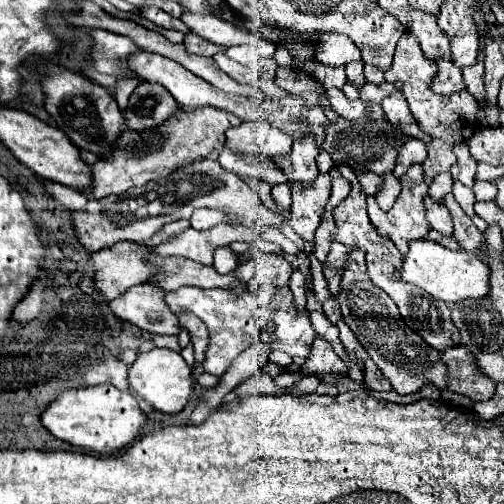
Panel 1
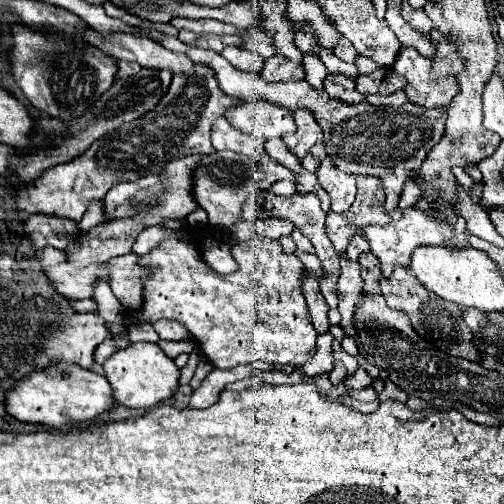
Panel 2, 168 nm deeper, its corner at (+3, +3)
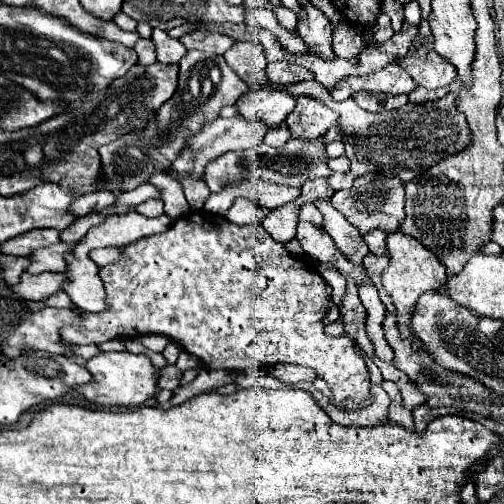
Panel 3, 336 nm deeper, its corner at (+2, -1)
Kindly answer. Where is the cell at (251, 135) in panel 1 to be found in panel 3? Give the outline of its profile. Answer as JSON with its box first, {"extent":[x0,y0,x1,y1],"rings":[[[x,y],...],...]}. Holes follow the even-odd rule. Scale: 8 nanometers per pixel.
{"extent":[237,88,295,128],"rings":[[[253,88],[237,100],[239,114],[249,122],[265,122],[267,128],[277,128],[295,108],[295,100],[285,92],[271,92],[267,88]]]}

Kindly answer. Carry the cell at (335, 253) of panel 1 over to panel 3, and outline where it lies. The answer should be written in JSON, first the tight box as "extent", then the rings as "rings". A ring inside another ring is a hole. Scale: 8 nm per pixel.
{"extent":[365,230,385,256],"rings":[[[373,230],[369,234],[365,234],[365,242],[371,254],[375,256],[383,256],[385,254],[385,232],[383,230]]]}

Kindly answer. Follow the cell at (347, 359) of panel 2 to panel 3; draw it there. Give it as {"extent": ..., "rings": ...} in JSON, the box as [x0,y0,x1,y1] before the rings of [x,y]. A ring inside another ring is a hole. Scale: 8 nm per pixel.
{"extent":[61,210,369,404],"rings":[[[195,210],[175,220],[165,232],[133,242],[129,252],[125,252],[125,260],[101,268],[101,278],[105,280],[109,308],[99,314],[81,312],[81,322],[63,328],[61,334],[73,344],[99,346],[117,336],[163,334],[195,354],[209,370],[245,372],[273,364],[299,364],[317,370],[329,382],[335,404],[341,404],[345,398],[361,402],[369,396],[369,372],[365,360],[355,354],[353,340],[345,336],[331,338],[323,332],[321,318],[331,296],[331,286],[317,270],[309,268],[303,260],[295,260],[261,224],[237,226],[219,214],[213,216],[211,212]]]}

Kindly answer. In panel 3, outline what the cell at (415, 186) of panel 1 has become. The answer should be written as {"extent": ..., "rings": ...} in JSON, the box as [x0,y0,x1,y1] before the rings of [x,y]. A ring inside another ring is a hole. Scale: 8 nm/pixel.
{"extent":[381,232,447,336],"rings":[[[403,232],[387,234],[387,254],[389,254],[389,266],[381,274],[381,284],[383,284],[385,292],[391,296],[393,304],[395,304],[395,312],[397,312],[397,322],[399,322],[401,336],[411,336],[413,332],[409,328],[409,316],[413,312],[413,306],[415,306],[417,298],[423,292],[427,292],[427,290],[439,290],[441,288],[441,284],[447,278],[445,266],[417,238],[407,236]]]}

